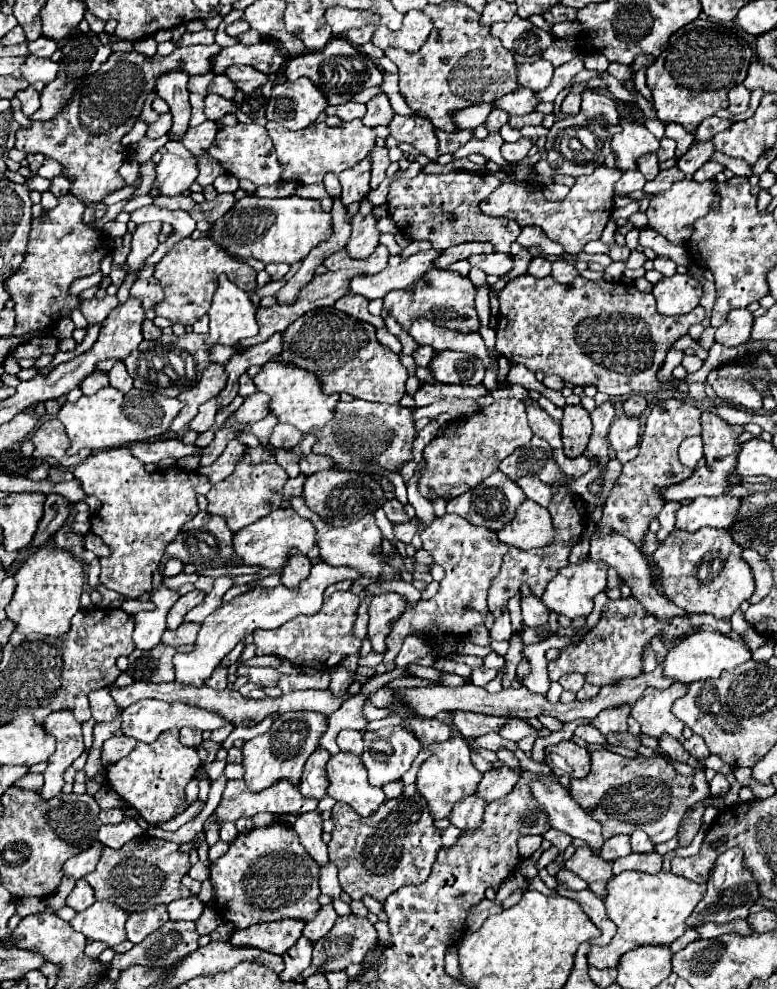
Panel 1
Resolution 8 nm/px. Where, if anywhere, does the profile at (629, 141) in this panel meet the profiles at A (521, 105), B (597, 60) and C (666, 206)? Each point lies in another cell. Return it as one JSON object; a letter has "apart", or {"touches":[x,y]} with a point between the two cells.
{"A":"apart","B":"apart","C":"apart"}

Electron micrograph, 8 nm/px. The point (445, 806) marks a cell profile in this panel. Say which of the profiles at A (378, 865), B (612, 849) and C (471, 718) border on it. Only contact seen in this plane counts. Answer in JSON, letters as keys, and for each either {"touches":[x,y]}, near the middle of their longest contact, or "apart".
{"A":{"touches":[426,805]},"B":"apart","C":{"touches":[455,724]}}

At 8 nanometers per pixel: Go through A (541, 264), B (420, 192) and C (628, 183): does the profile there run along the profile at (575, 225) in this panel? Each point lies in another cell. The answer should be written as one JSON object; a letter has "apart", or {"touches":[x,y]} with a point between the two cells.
{"A":"apart","B":{"touches":[496,215]},"C":{"touches":[616,182]}}

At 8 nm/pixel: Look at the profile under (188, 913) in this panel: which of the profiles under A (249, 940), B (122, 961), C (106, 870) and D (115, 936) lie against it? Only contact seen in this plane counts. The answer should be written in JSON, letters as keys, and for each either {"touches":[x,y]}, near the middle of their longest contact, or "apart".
{"A":"apart","B":{"touches":[182,920]},"C":{"touches":[178,899]},"D":"apart"}

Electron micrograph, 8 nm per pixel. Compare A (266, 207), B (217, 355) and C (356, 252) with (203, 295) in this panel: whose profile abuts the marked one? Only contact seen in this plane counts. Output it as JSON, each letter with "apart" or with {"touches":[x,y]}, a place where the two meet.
{"A":{"touches":[219,246]},"B":"apart","C":"apart"}

